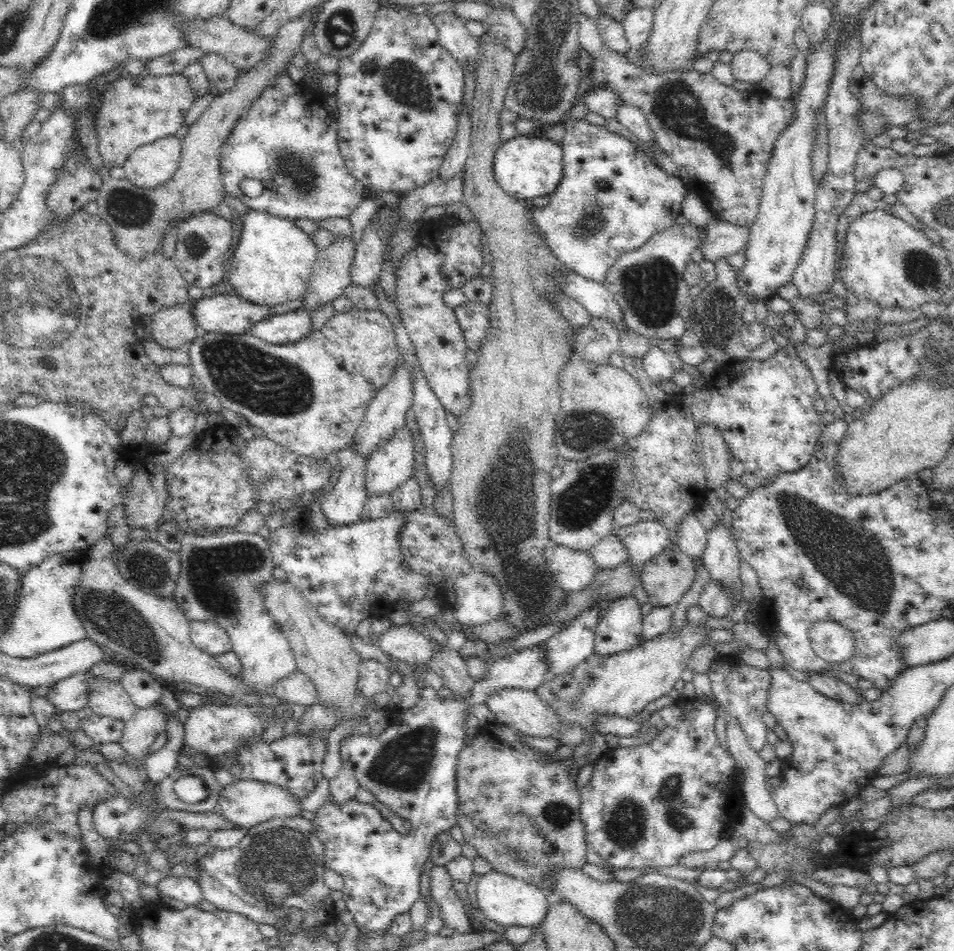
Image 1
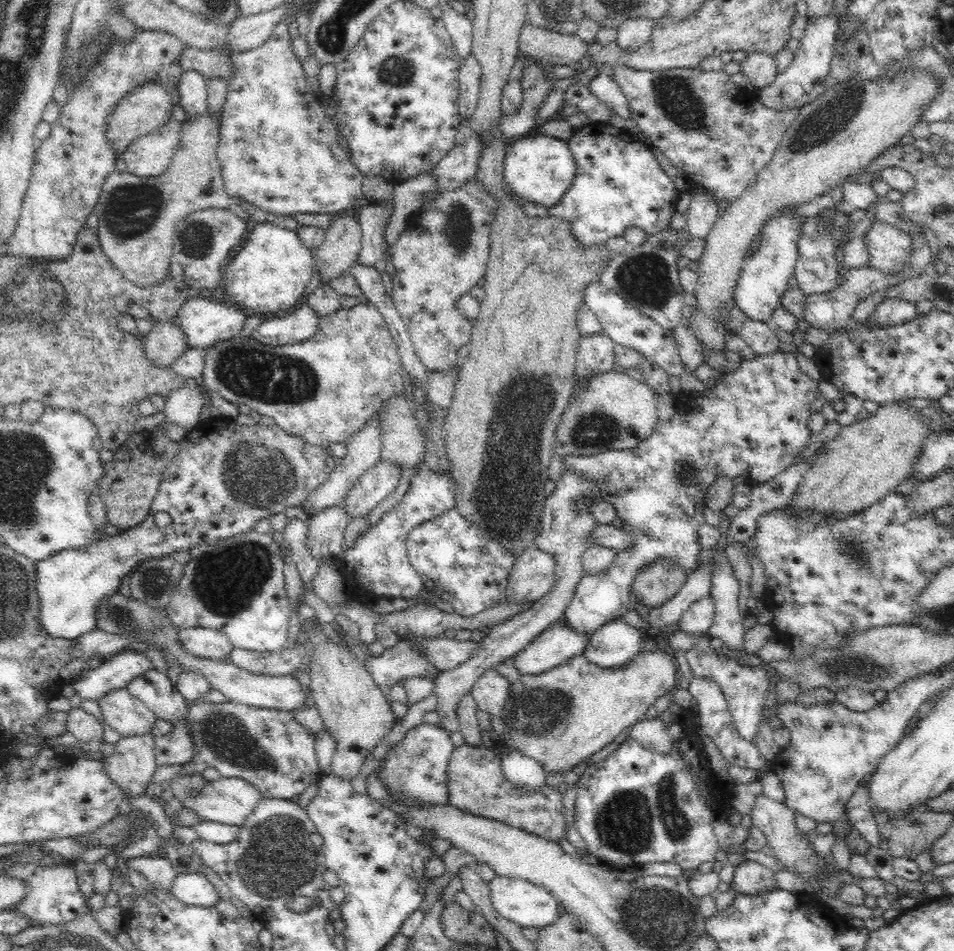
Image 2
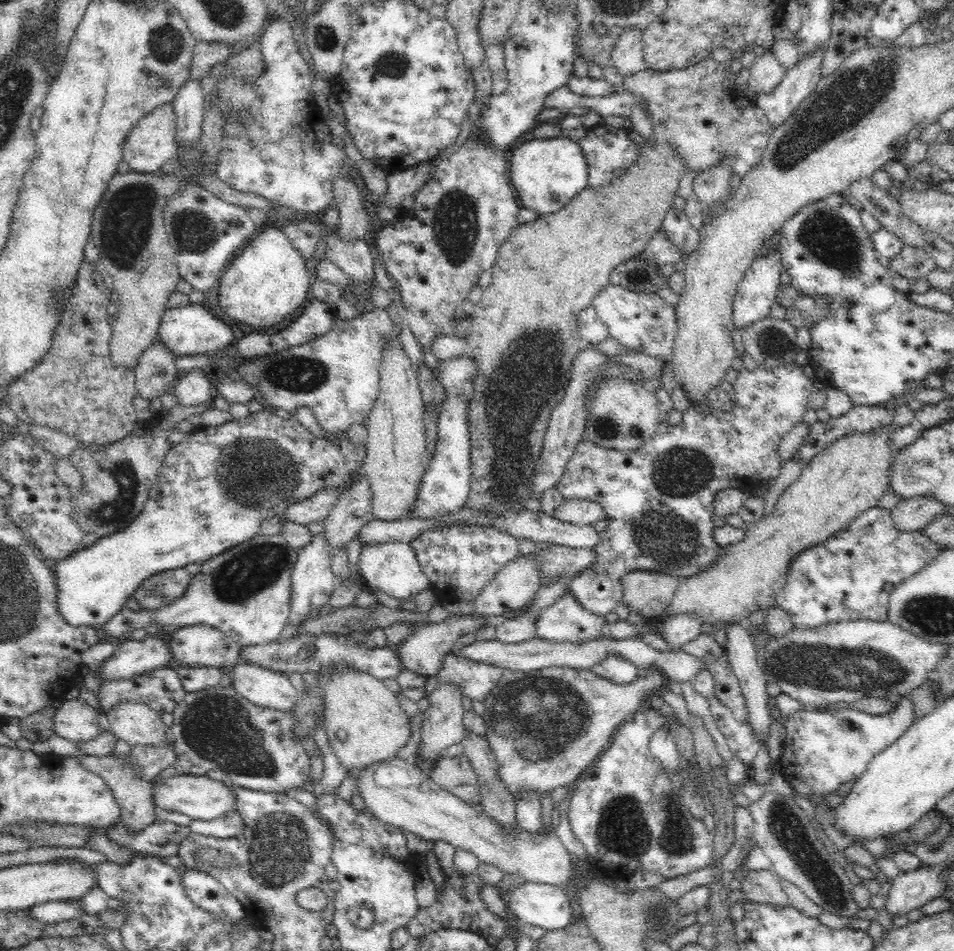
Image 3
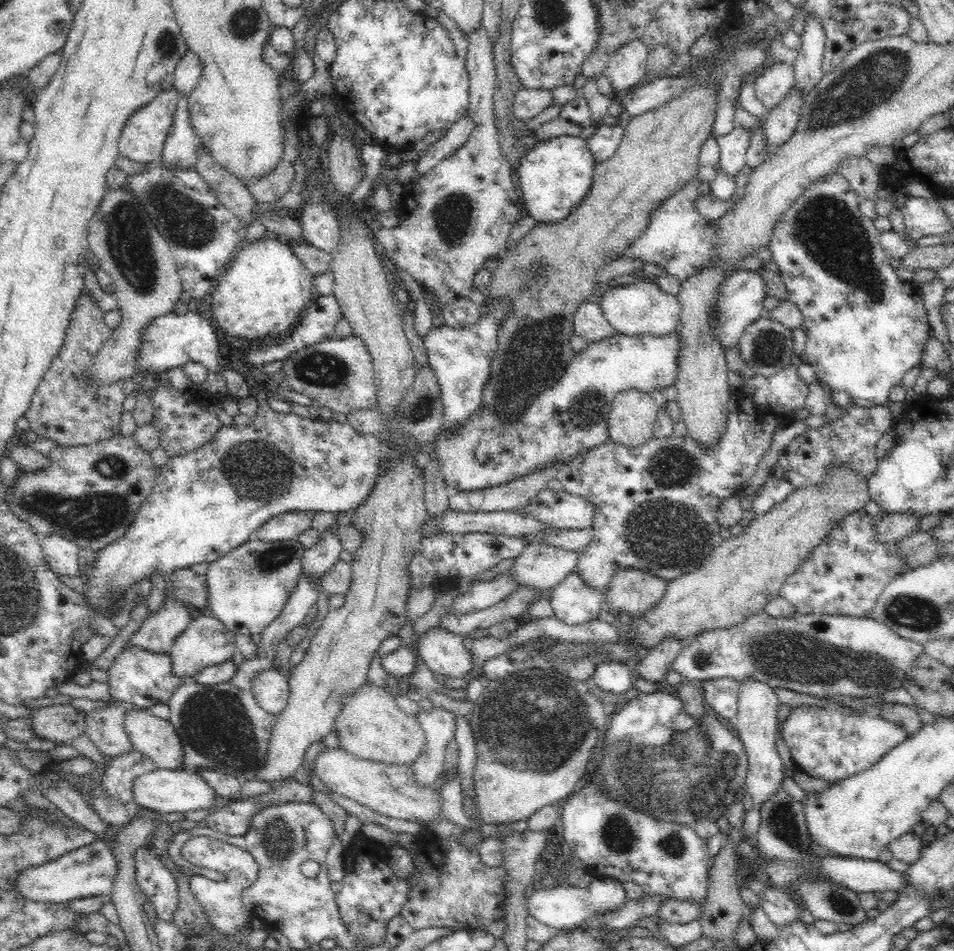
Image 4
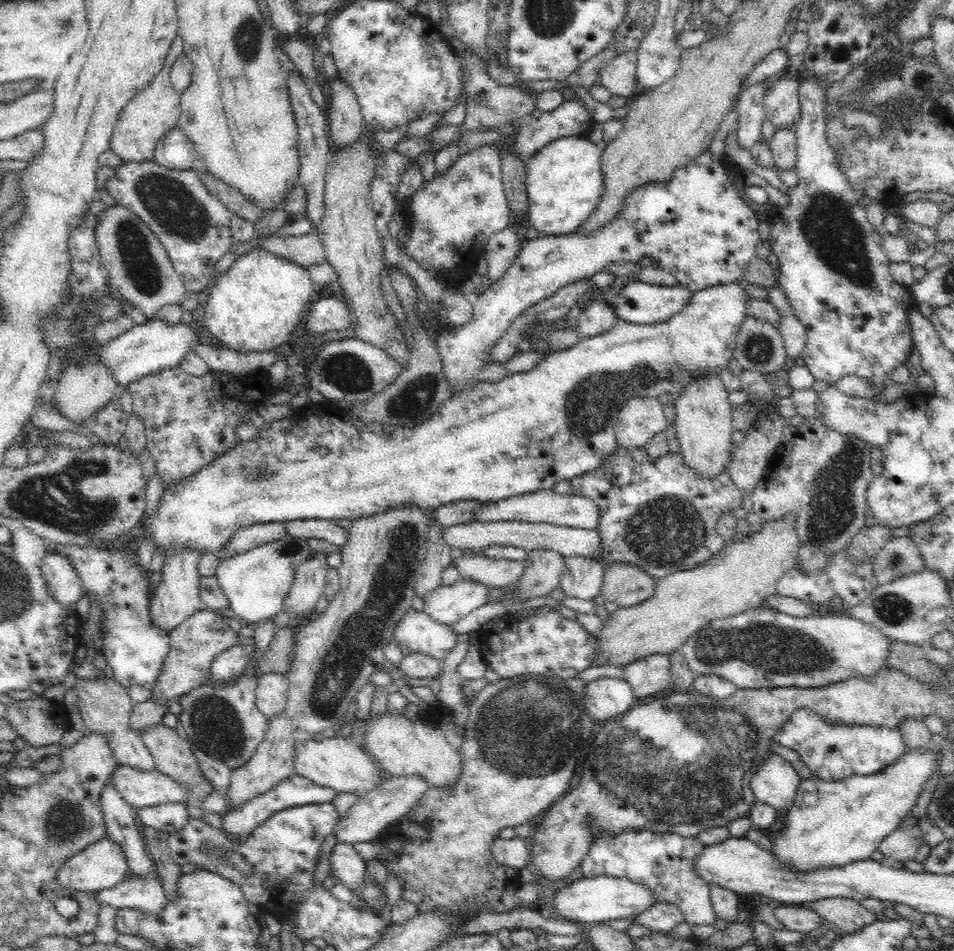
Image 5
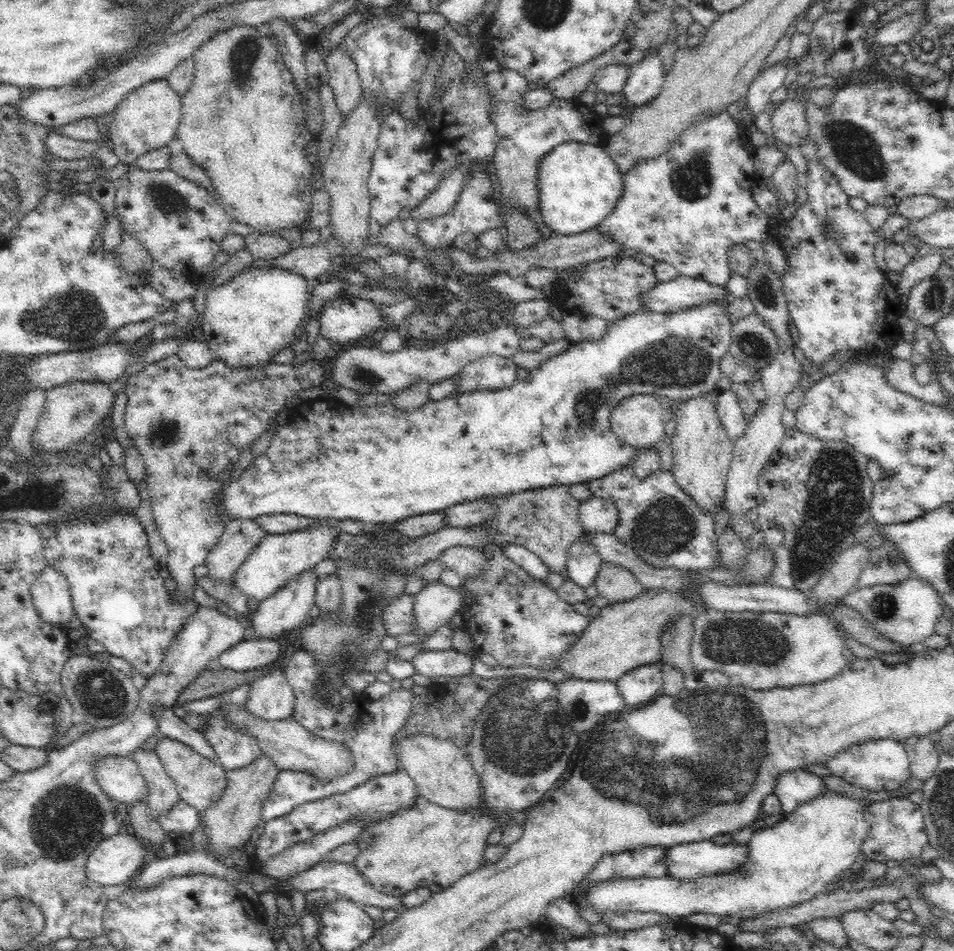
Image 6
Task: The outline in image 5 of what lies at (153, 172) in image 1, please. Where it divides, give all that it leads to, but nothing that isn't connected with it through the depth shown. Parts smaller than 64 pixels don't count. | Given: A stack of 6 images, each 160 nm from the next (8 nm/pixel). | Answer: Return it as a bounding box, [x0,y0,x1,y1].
[111,35,183,163]

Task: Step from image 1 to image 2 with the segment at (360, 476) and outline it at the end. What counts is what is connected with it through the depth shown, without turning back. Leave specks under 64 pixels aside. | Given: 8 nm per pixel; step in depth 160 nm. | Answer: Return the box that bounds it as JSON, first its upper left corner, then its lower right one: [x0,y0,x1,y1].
[307,499,351,560]

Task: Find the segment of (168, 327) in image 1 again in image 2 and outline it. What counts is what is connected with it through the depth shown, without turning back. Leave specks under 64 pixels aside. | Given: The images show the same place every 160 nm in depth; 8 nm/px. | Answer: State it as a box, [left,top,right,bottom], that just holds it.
[142,319,188,368]

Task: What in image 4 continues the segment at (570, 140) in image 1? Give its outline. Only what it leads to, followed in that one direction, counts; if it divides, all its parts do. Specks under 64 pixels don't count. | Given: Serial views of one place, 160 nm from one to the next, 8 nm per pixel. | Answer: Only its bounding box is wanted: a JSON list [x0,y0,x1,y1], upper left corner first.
[586,125,625,163]

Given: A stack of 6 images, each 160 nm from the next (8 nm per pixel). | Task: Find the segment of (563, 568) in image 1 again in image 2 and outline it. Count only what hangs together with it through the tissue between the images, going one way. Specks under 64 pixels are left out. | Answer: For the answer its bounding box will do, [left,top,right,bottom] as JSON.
[503,546,556,602]

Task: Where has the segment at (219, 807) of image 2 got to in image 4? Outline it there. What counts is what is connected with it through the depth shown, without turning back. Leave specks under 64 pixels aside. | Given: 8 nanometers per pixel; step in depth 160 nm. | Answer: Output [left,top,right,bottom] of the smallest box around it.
[132,768,220,812]

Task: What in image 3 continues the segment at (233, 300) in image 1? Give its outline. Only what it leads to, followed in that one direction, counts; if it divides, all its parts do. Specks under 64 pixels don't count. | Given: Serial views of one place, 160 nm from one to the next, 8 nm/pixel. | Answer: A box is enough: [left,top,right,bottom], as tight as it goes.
[159,303,234,356]

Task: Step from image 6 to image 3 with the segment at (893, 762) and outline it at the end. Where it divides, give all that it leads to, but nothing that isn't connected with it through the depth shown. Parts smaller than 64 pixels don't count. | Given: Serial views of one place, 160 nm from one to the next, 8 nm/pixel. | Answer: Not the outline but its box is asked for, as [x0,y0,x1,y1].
[777,693,915,852]

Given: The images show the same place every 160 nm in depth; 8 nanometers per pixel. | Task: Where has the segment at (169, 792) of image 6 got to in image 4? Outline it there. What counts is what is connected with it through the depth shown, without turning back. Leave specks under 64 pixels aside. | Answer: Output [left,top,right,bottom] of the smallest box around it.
[86,701,133,758]

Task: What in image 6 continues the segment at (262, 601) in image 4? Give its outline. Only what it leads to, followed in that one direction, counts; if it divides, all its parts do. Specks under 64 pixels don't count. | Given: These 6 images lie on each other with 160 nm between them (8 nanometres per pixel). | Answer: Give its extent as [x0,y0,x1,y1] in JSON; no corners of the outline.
[232,519,340,600]

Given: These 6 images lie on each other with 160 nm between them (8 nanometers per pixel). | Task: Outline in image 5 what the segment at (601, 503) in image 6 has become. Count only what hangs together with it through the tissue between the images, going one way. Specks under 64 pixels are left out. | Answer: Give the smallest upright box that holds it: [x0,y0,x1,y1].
[476,488,600,530]

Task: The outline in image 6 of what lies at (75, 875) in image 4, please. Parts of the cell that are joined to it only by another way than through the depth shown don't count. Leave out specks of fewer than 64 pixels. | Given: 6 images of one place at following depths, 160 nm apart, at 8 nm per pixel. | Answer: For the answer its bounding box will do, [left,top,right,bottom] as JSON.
[86,833,149,887]

